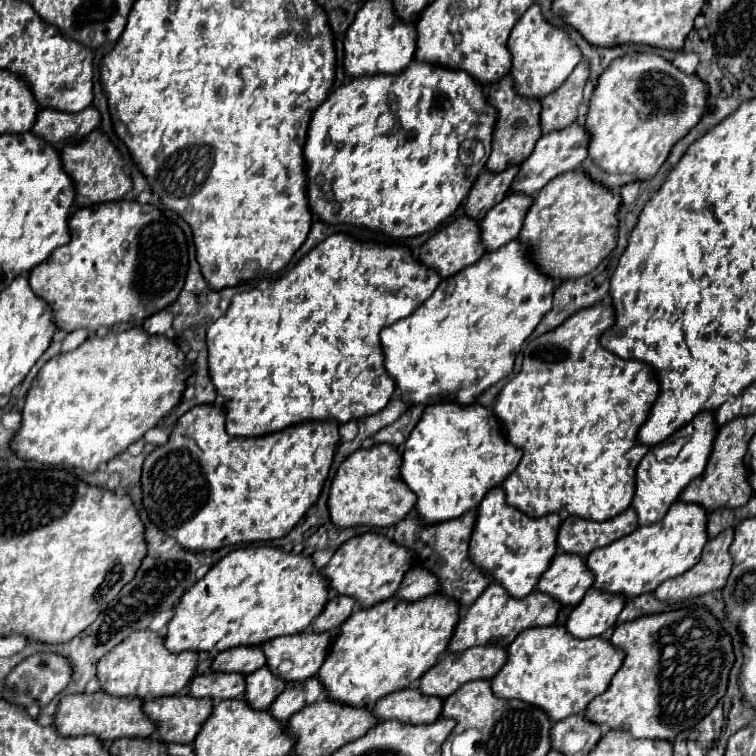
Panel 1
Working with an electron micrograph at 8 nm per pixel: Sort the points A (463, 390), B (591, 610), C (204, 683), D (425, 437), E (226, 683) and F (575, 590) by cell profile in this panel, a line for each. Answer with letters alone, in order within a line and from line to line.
A
B
C E
D
F

